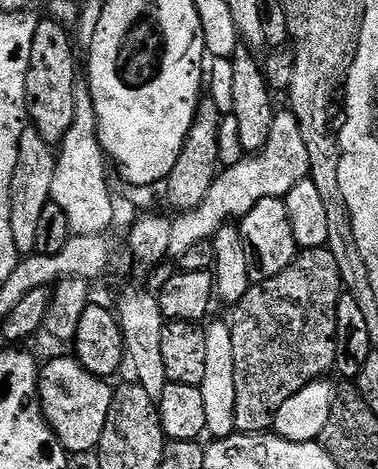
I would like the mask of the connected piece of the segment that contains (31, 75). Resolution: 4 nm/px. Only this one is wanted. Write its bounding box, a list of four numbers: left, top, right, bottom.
[26,19,80,147]

